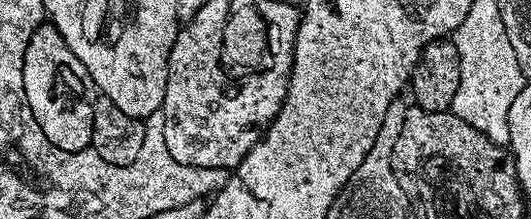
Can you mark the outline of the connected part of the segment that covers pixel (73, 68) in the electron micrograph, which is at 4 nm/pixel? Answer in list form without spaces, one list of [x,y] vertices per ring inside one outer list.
[[[39,25],[28,41],[24,57],[27,91],[38,118],[50,135],[48,141],[56,149],[85,151],[93,137],[93,105],[96,88],[86,66],[68,49],[64,37],[53,25]]]

